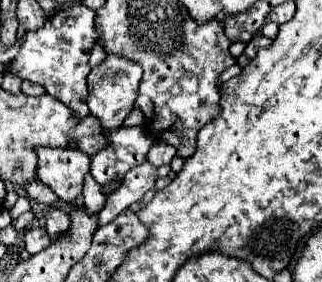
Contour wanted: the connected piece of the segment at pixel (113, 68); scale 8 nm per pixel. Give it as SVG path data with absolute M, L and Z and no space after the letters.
M106 55L106 59L90 71L88 77L88 107L94 117L100 119L104 129L118 129L122 127L126 115L134 109L134 101L138 97L138 83L142 77L142 67L126 57Z

